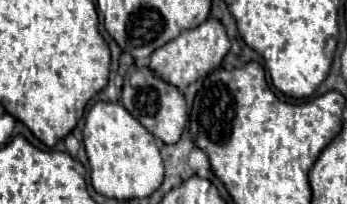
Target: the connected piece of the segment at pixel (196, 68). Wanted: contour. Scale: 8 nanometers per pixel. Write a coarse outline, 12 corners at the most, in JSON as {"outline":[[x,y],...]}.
{"outline":[[207,18],[157,48],[149,68],[185,92],[223,62],[223,24]]}

